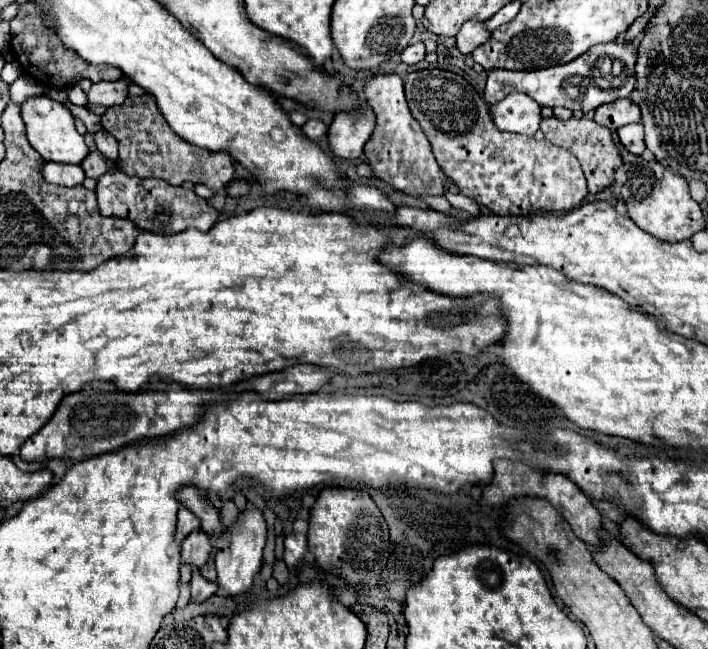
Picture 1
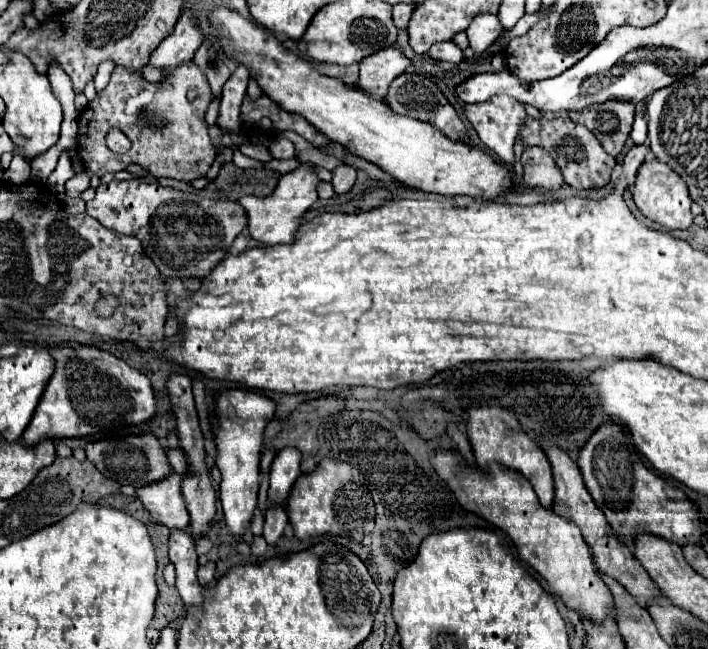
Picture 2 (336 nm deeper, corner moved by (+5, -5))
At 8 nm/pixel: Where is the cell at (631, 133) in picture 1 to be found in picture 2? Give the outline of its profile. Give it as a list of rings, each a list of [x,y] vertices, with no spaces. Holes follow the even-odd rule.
[[[636,116],[634,120],[634,128],[630,132],[630,138],[634,140],[634,144],[644,144],[646,142],[646,134],[648,134],[648,126],[646,126],[646,120],[644,116]]]

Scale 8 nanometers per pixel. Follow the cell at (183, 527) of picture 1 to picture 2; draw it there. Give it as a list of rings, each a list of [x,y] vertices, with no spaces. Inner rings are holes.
[[[174,472],[170,478],[166,478],[166,482],[158,482],[158,486],[142,486],[142,490],[136,490],[150,516],[170,530],[188,528],[190,524],[190,516],[180,492],[180,482],[182,476]]]

